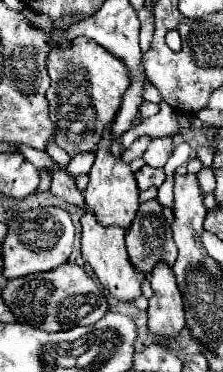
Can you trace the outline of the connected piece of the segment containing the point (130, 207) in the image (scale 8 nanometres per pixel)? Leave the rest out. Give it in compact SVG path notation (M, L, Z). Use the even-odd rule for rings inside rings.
M109 127L105 129L103 139L99 143L97 159L89 171L89 185L83 195L85 195L87 207L91 209L91 213L97 217L97 221L103 227L111 227L111 225L123 227L123 229L131 227L131 221L135 219L135 213L139 207L139 189L137 189L137 181L133 177L131 167L125 161L115 159L111 155L111 129Z

